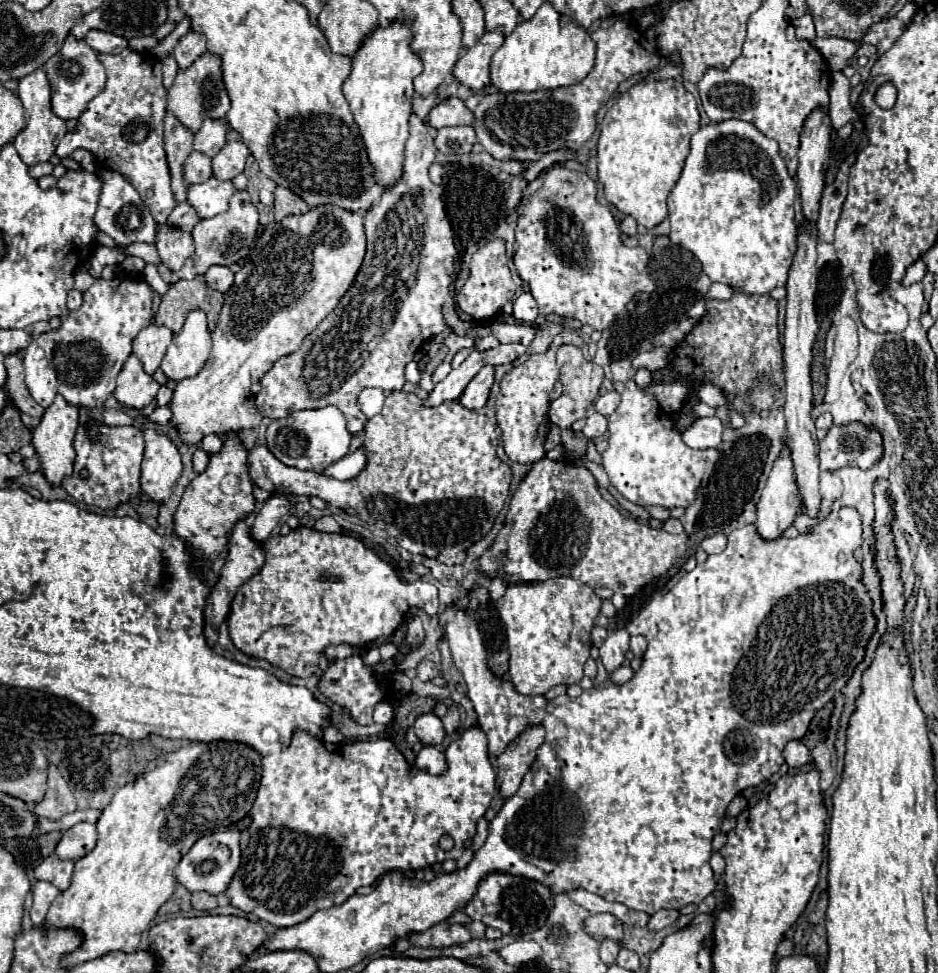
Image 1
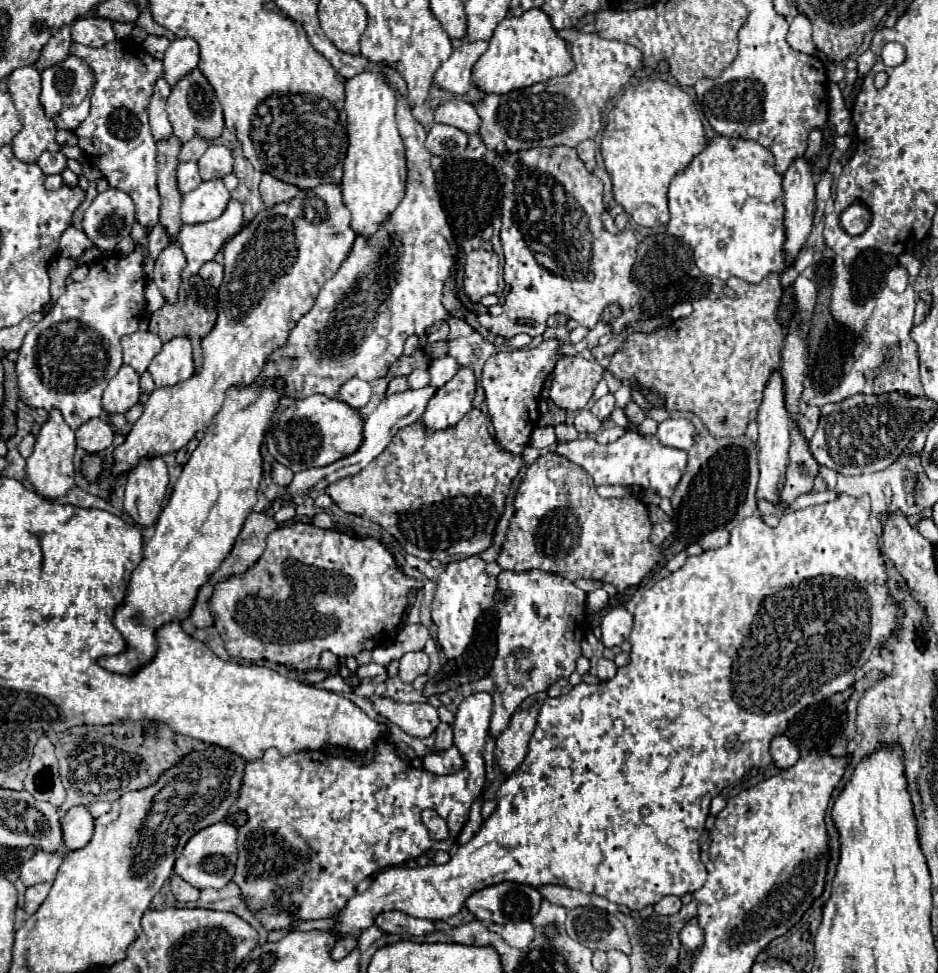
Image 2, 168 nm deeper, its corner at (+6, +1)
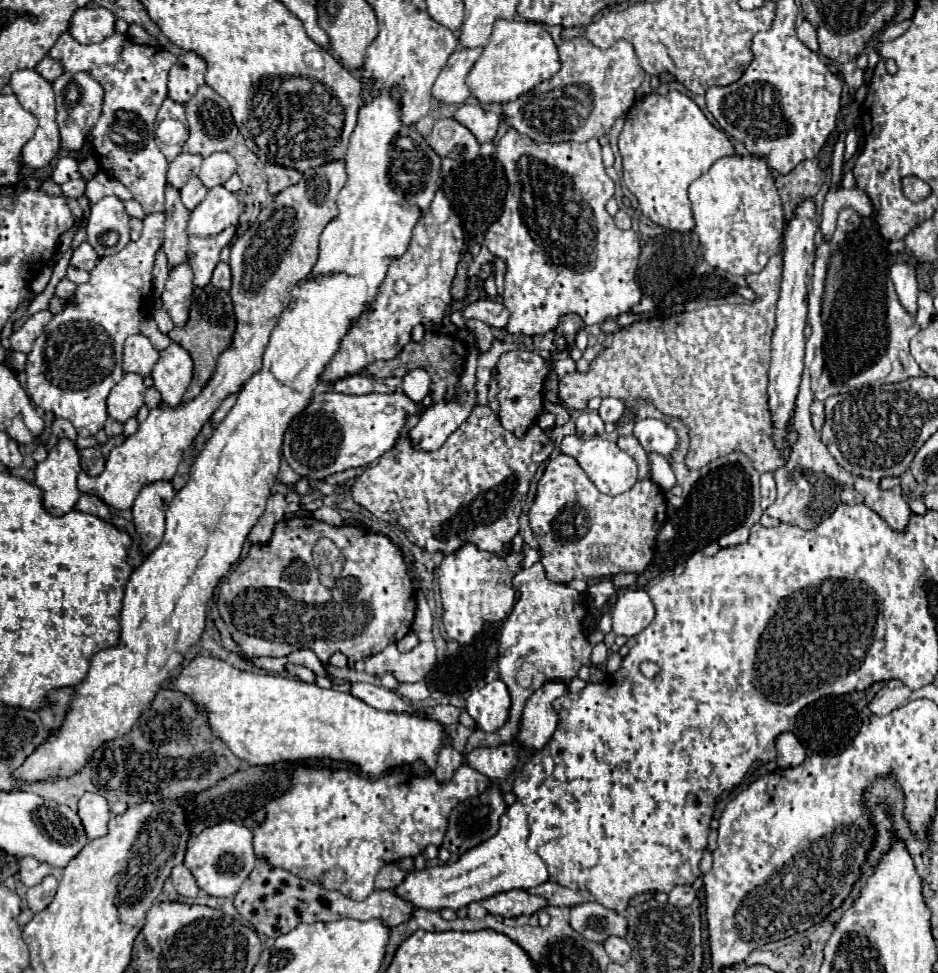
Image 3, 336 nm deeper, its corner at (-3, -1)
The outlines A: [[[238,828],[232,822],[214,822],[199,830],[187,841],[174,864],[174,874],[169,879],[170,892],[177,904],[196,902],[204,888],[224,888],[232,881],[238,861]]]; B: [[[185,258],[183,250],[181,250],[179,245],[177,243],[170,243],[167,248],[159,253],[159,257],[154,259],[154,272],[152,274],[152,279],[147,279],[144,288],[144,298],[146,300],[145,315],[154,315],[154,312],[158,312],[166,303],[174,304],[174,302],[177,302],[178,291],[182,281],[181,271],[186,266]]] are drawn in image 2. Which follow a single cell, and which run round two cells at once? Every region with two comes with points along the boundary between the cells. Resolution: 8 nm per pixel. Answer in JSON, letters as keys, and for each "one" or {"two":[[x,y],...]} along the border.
{"A":{"two":[[174,874],[177,873],[199,890]]},"B":{"two":[[152,279],[160,291],[166,302]]}}

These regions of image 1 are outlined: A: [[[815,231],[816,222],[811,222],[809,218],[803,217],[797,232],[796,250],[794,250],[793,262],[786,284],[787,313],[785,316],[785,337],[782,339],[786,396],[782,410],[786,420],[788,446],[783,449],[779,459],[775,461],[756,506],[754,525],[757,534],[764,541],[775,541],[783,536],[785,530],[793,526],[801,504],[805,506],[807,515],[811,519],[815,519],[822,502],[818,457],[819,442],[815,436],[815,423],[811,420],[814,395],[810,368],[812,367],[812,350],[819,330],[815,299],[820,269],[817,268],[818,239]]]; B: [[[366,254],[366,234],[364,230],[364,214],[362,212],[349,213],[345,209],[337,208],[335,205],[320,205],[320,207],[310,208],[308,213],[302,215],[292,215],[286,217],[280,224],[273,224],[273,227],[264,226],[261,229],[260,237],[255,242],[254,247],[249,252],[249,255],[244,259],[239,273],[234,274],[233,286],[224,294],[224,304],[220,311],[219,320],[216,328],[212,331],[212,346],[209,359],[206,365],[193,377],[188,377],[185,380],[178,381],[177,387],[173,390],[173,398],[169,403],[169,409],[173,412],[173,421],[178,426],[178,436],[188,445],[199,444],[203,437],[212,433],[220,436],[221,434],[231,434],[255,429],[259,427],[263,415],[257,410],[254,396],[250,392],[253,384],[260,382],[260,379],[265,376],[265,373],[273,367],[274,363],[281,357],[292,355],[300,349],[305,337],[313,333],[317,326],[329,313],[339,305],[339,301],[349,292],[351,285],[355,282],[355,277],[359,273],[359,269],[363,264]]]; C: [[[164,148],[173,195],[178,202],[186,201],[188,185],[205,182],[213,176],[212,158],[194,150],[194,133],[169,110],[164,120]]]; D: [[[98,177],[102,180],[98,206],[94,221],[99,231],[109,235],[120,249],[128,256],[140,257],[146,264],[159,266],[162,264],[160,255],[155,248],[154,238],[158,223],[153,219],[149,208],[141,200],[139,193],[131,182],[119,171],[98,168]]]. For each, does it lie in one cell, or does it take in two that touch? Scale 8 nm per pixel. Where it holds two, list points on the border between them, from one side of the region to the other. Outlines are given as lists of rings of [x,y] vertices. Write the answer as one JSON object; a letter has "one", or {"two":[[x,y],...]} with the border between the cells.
{"A":{"two":[[787,447],[798,497],[802,503]]},"B":"one","C":{"two":[[194,150],[186,157],[183,164],[182,177],[188,184]]},"D":{"two":[[153,244],[151,242],[138,241],[120,246]]}}

